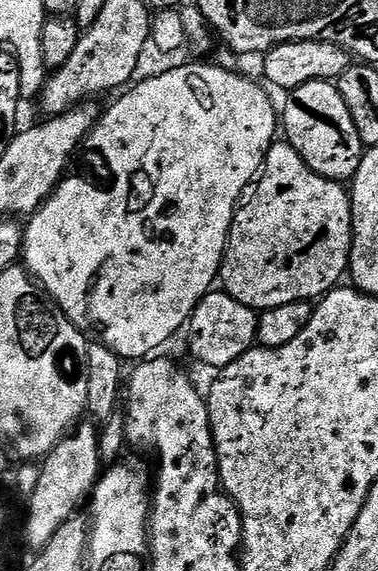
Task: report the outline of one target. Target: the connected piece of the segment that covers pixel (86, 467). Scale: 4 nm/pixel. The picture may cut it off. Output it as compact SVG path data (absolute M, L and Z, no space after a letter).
M81 422L43 460L37 487L31 491L28 499L28 543L35 549L45 547L61 525L77 514L81 504L91 496L96 480L102 474L100 435L96 428L95 422Z

